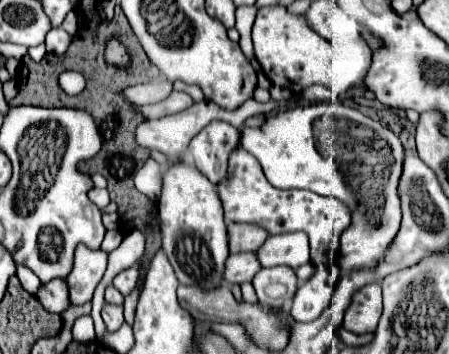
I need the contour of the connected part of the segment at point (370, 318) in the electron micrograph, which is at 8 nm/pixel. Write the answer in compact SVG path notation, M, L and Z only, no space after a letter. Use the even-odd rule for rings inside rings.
M369 284L363 286L357 296L353 296L349 310L345 310L343 328L353 330L355 334L373 332L377 328L377 320L381 316L381 286Z

